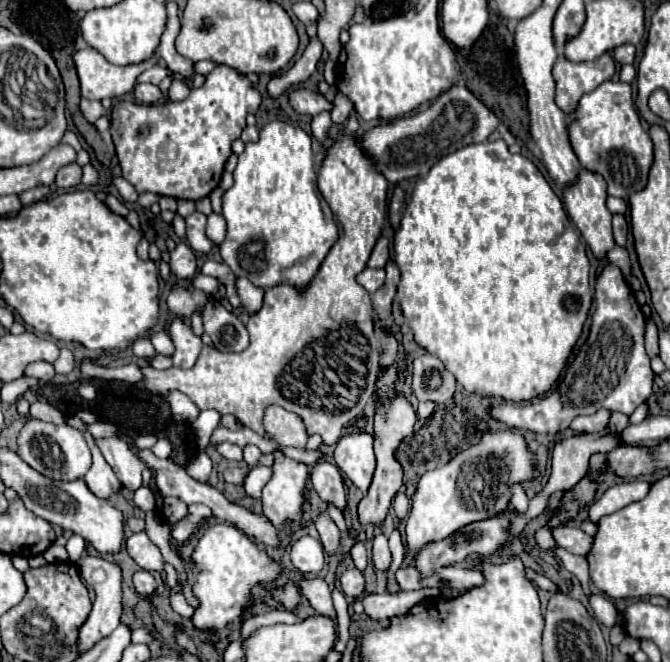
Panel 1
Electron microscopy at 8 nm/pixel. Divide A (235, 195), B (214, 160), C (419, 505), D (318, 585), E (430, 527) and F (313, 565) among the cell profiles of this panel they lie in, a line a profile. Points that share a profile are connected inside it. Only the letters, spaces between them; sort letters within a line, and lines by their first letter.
A
B
C E
D
F

